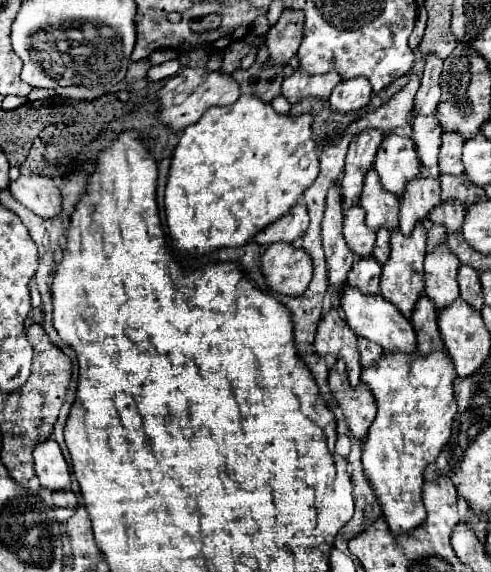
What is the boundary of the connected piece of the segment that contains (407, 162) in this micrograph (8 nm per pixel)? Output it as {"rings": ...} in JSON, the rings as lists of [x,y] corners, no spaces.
{"rings":[[[388,134],[376,152],[374,168],[382,180],[382,186],[400,198],[402,186],[418,174],[418,158],[410,138]]]}

